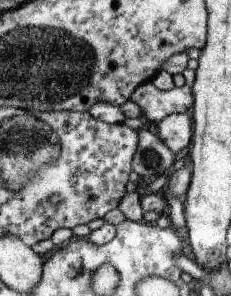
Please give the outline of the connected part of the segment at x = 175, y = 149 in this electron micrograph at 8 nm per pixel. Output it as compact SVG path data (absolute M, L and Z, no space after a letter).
M187 113L171 114L154 125L156 135L174 155L186 151L193 136L193 121Z

